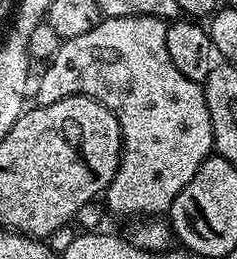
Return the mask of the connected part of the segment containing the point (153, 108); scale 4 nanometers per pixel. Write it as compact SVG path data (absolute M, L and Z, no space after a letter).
M152 16L103 18L96 28L92 28L92 32L65 39L59 45L53 58L49 59L47 66L50 67L38 82L38 91L32 94L33 101L40 106L83 94L95 98L114 113L122 129L122 162L104 192L104 199L112 213L123 214L126 218L133 214L158 216L161 210L162 213L169 211L174 197L185 188L188 180L192 180L192 176L196 176L200 164L211 157L214 148L205 89L199 83L188 80L188 76L172 64L172 56L168 56L166 28L167 23L163 19Z

